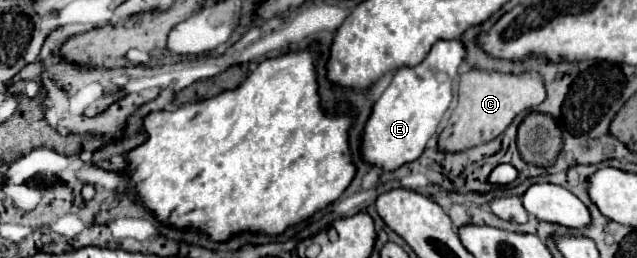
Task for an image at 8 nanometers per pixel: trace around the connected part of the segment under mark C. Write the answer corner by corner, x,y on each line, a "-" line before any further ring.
466,71
458,79
458,99
450,113
446,131
438,135
438,149
444,153
460,153
462,149
472,149
476,145
496,139
512,119
524,109
536,107
546,99
546,89
542,77
536,73
506,75
488,71

